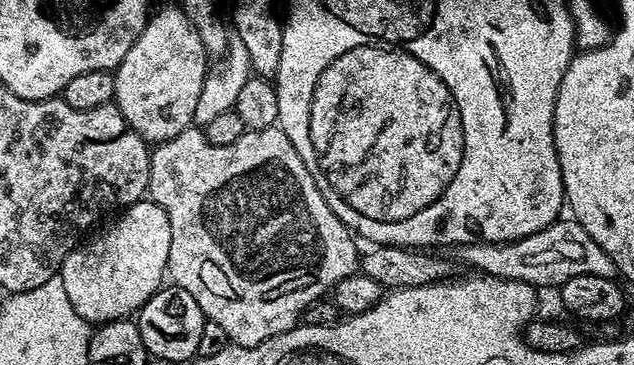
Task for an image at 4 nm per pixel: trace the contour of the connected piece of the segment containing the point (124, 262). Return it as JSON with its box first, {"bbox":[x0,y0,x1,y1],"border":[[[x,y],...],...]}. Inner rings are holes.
{"bbox":[61,198,171,326],"border":[[[144,198],[122,209],[118,216],[119,221],[108,232],[103,232],[100,236],[92,235],[86,242],[76,246],[65,258],[61,269],[65,294],[69,294],[73,310],[77,310],[77,314],[81,314],[81,318],[85,318],[92,326],[107,324],[111,320],[128,319],[132,314],[138,313],[144,302],[165,284],[171,237],[165,210],[161,210],[161,206],[157,206],[154,200]]]}

